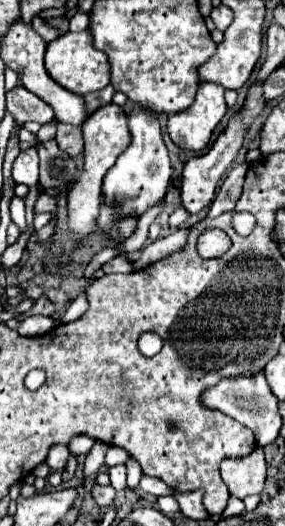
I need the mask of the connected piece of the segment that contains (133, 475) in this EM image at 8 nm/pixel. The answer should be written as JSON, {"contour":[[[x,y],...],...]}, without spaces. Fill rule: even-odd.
{"contour":[[[128,459],[126,461],[126,469],[128,469],[128,487],[136,487],[140,477],[142,477],[142,469],[138,465],[138,461],[134,459]]]}

